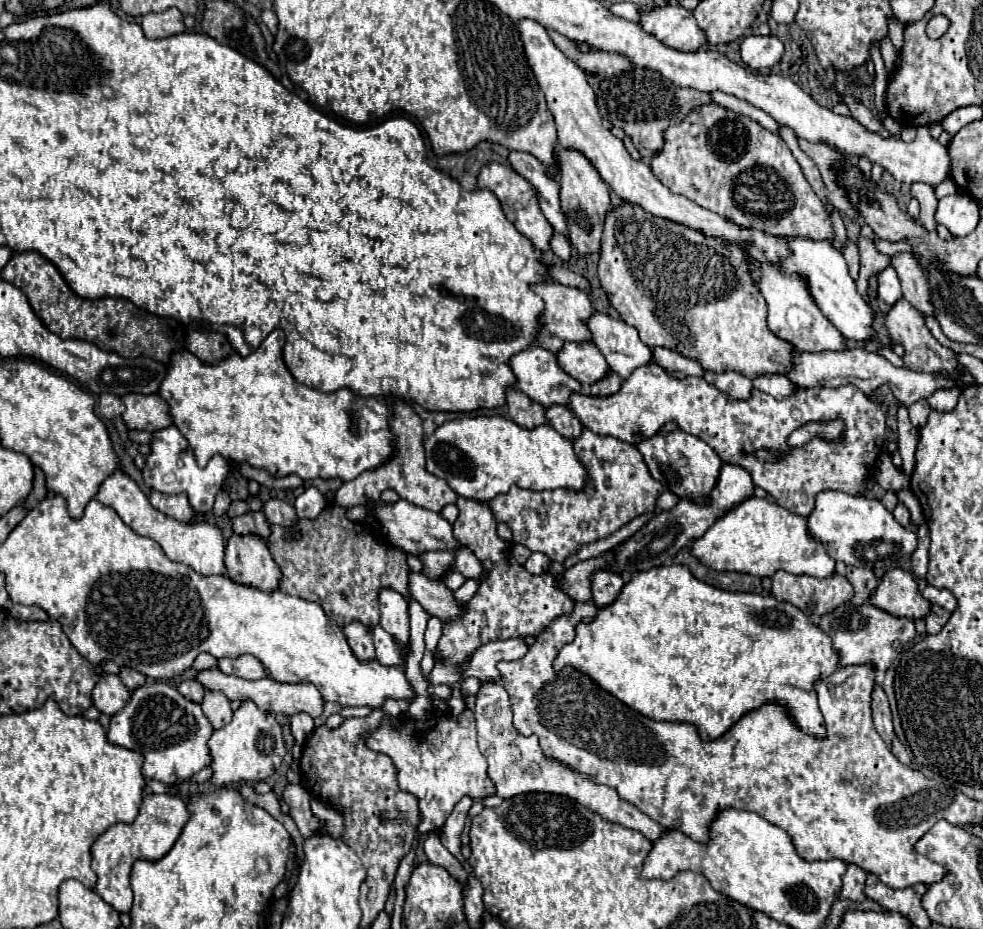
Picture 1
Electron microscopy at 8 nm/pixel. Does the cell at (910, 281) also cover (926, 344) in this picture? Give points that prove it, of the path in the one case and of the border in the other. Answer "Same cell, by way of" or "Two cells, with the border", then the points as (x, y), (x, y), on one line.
Two cells, with the border (902, 296), (909, 303), (911, 303), (913, 307), (916, 307), (916, 310), (919, 310), (922, 316), (924, 316)

